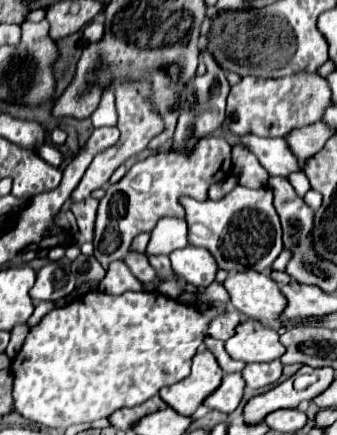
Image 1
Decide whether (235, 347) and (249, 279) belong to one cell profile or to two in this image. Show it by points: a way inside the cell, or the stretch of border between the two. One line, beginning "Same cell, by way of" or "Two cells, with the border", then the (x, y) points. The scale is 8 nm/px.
Two cells, with the border (243, 317), (253, 318), (255, 321), (262, 322), (262, 324), (280, 330)

